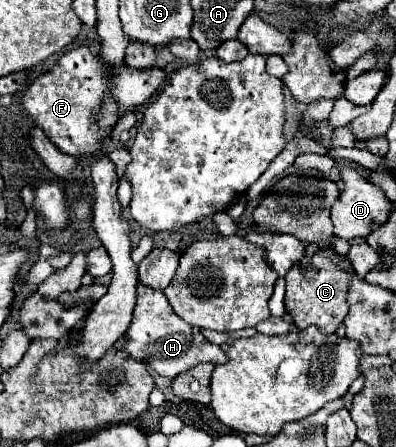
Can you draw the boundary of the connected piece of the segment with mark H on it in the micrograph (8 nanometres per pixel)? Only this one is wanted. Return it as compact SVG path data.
M143 283L137 285L137 303L133 309L133 321L127 329L127 335L129 335L129 341L123 349L137 361L147 363L149 369L153 369L155 373L169 379L177 377L179 373L191 369L197 363L217 365L227 359L219 345L213 345L211 341L207 341L197 329L189 331L189 325L179 315L173 313L163 291L151 289Z

